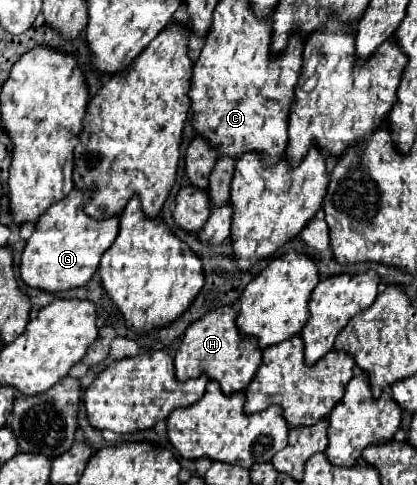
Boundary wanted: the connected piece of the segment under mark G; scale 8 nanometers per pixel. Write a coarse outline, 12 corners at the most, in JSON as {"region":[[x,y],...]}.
{"region":[[83,191],[41,215],[21,255],[25,285],[83,287],[117,237]]}

